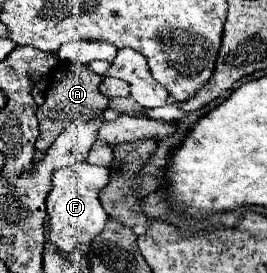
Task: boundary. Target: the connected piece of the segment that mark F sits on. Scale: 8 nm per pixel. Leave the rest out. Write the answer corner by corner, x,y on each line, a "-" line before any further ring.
79,161
75,165
57,169
53,173
53,189
47,195
47,213
49,213
49,239
51,243
65,253
87,253
89,243
95,235
105,229
107,213
99,203
101,189
109,183
109,169

